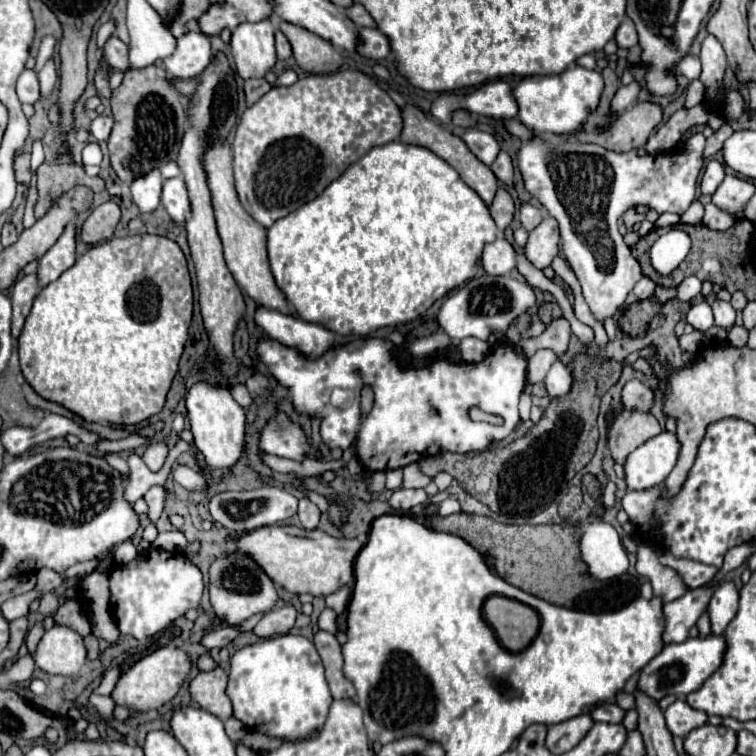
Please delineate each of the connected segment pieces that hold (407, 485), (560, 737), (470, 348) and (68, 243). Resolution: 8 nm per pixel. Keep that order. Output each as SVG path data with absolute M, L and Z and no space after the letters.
M411 463L403 469L403 489L413 489L413 487L425 487L431 481L431 477L423 475L417 467L417 463Z
M577 715L573 719L551 725L547 733L547 749L555 755L563 755L565 751L571 751L585 737L591 725L593 719L589 715Z
M467 337L459 343L459 349L461 349L461 359L463 361L481 361L483 355L489 351L487 349L489 345L485 341L479 341L475 337Z
M69 223L59 237L59 241L39 259L37 279L39 287L47 287L51 281L57 281L61 273L73 267L77 261L75 257L75 227Z

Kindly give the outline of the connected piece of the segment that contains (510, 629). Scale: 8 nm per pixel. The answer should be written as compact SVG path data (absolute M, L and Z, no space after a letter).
M491 595L483 603L485 621L507 651L523 651L539 631L539 615L525 603Z

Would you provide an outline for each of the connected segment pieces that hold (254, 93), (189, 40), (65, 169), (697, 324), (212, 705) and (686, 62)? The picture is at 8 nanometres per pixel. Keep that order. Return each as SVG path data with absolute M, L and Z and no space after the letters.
M247 79L245 81L245 103L247 103L247 107L257 103L269 89L271 89L271 85L265 79Z
M187 33L177 39L177 49L173 55L163 59L165 69L175 79L191 79L199 77L201 71L211 61L211 43L207 35Z
M61 153L55 165L43 163L37 169L39 197L35 203L35 219L41 219L41 215L45 215L49 207L75 185L87 185L97 193L105 189L105 181L101 177L89 177L83 171L83 165L73 161L71 153Z
M705 301L695 303L695 305L691 307L691 311L687 313L687 321L689 321L689 325L693 325L697 331L707 331L707 329L713 325L713 313L711 313L709 303L705 303Z
M221 667L209 673L201 671L189 685L193 701L197 701L201 709L213 713L221 721L227 721L233 715L233 707L225 689L227 689L227 673Z
M689 53L689 55L687 55L685 59L681 59L681 63L677 65L677 73L685 75L689 81L699 79L699 73L701 73L701 63L699 63L699 59Z

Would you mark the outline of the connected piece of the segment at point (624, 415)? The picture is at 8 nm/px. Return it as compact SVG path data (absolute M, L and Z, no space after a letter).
M621 411L613 427L609 429L609 451L615 463L625 465L625 459L629 457L631 451L641 447L645 441L651 437L659 435L661 427L657 419L651 413L641 413L641 411Z

